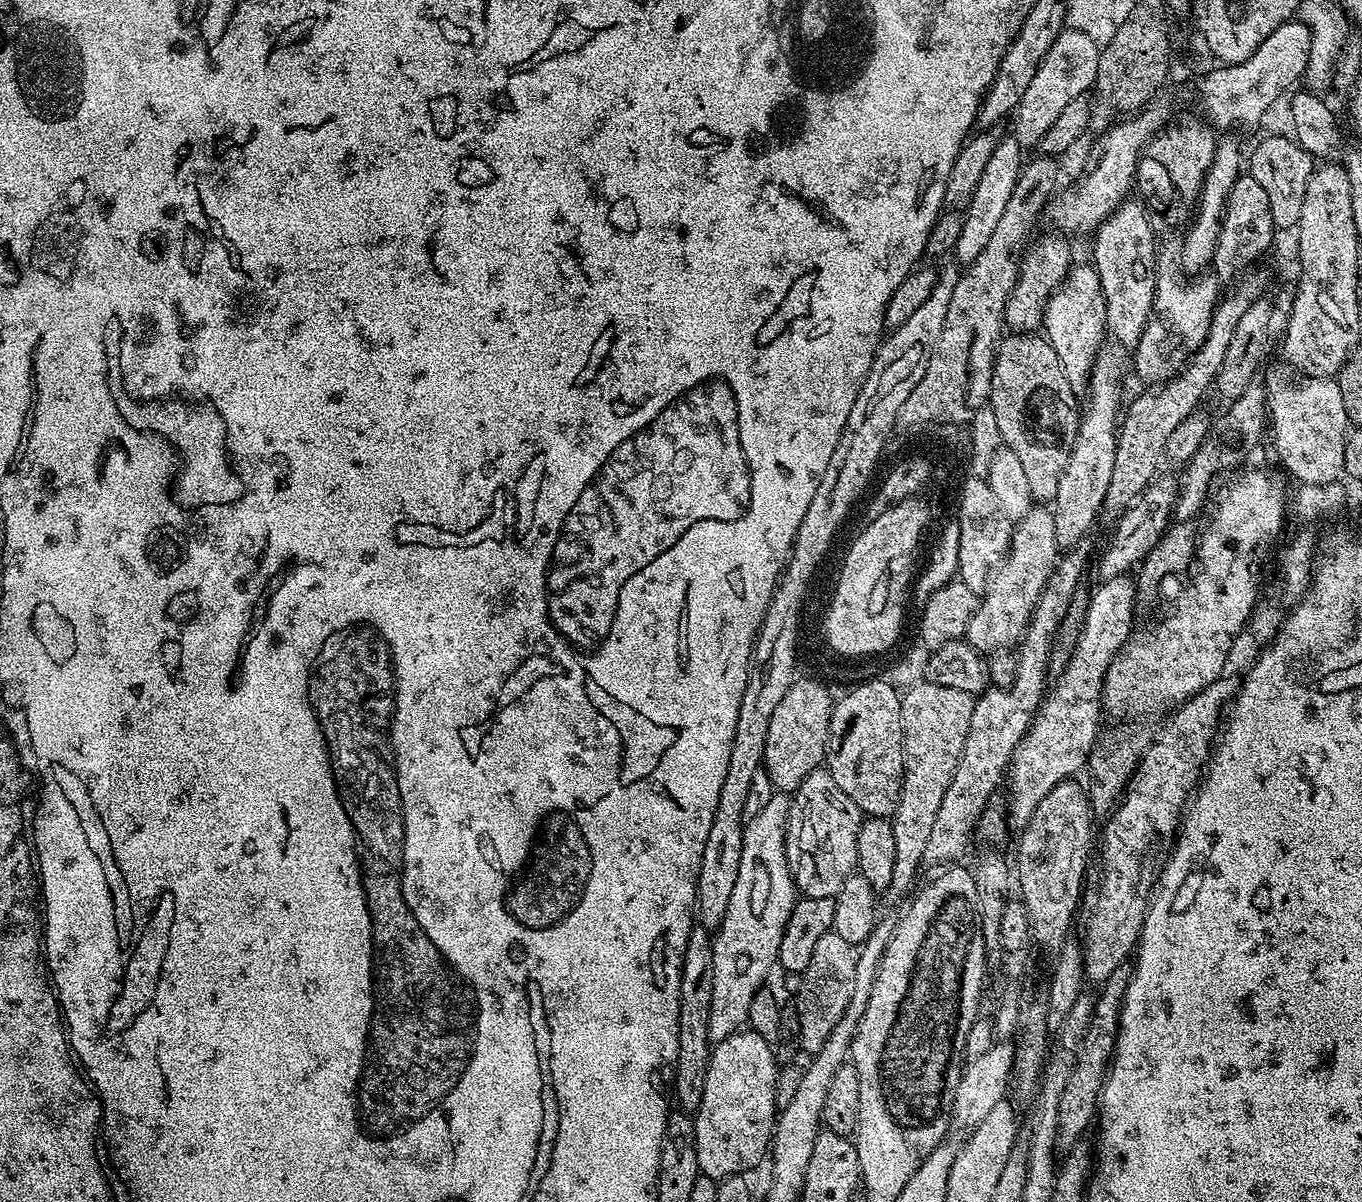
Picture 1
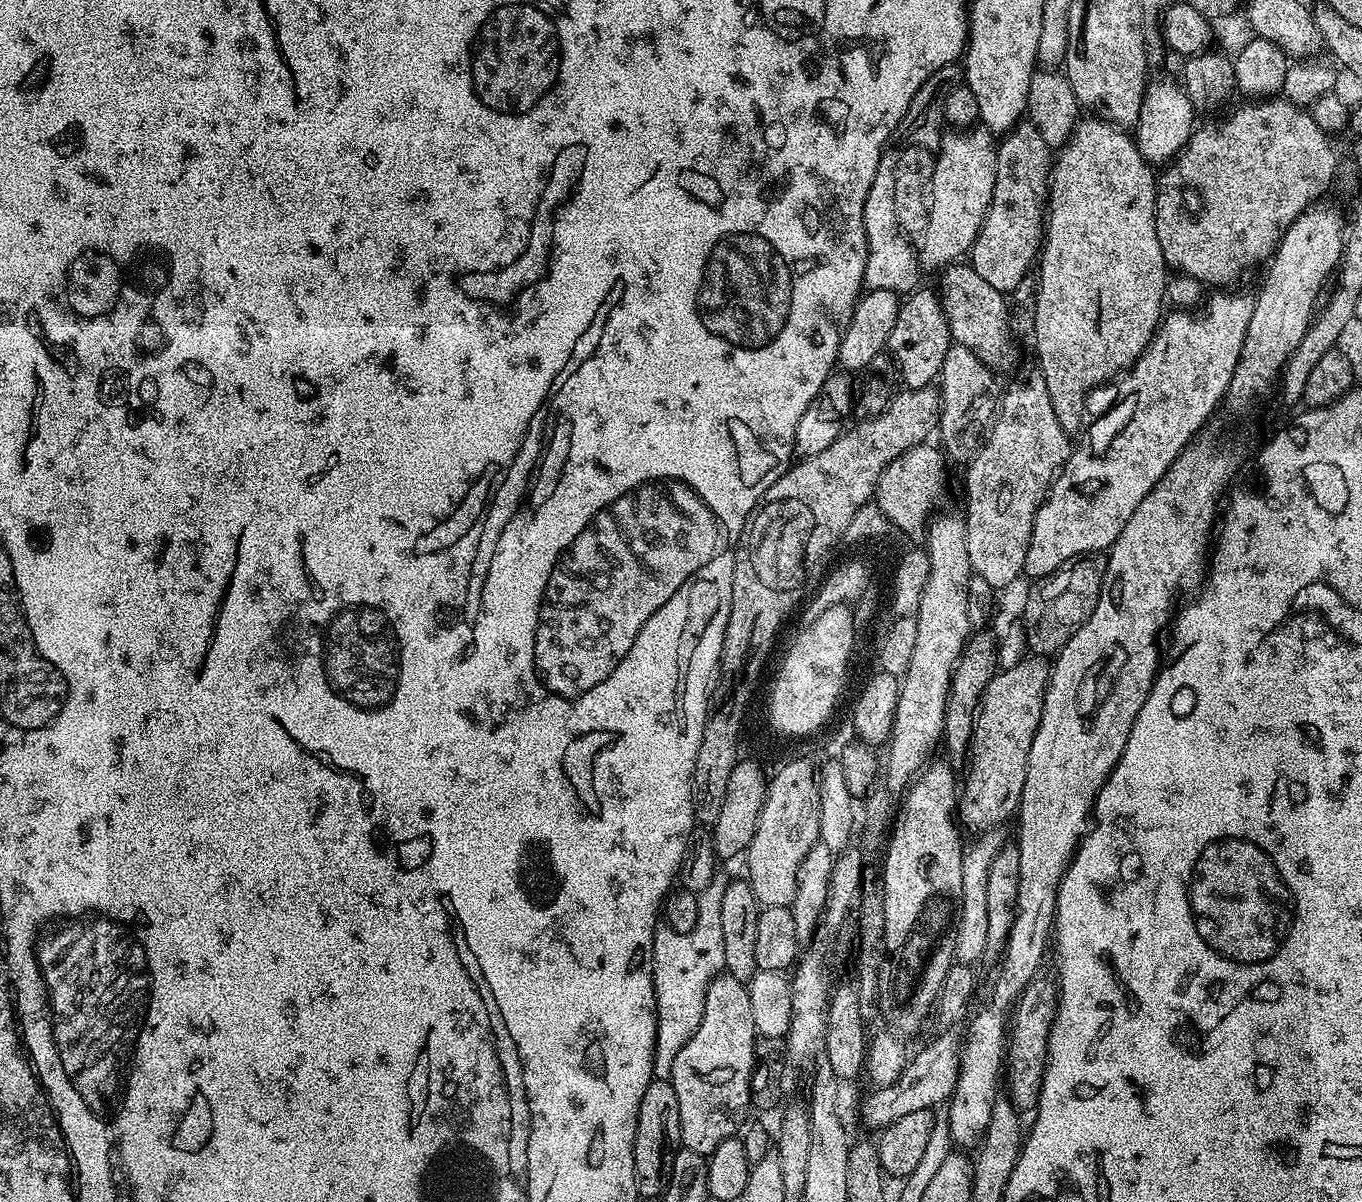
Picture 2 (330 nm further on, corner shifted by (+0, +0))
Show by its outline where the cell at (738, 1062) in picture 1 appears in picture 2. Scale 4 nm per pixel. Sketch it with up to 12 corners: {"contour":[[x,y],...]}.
{"contour":[[715,976],[674,1058],[680,1143],[705,1158],[749,1119],[748,987]]}

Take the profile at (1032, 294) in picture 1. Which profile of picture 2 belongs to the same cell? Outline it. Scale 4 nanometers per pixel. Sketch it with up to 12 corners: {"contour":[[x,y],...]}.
{"contour":[[1024,118],[996,144],[970,263],[1011,294],[1044,242],[1053,149]]}

